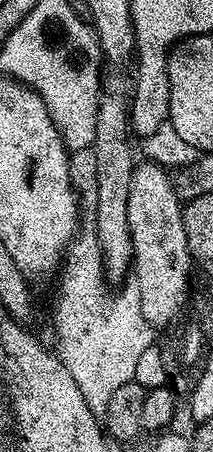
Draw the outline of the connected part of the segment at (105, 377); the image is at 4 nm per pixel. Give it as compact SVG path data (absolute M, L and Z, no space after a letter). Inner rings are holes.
M78 230L63 256L60 275L57 316L53 319L53 331L57 334L55 353L63 365L67 365L67 373L75 377L83 401L87 401L94 415L101 417L115 389L134 382L135 364L143 349L147 349L145 339L155 339L155 331L152 327L141 327L144 317L132 294L109 299L110 288L101 267L101 246L96 230Z

